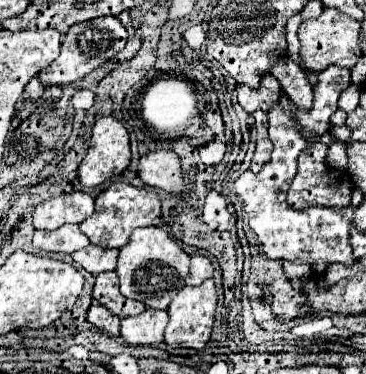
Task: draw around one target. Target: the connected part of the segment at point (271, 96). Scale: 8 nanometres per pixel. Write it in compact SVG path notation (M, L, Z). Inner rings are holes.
M266 74L262 78L262 86L258 90L250 90L246 86L238 88L238 102L242 104L242 108L252 114L256 110L264 110L270 112L270 106L274 106L274 102L278 102L280 98L280 84L274 80L272 74Z

